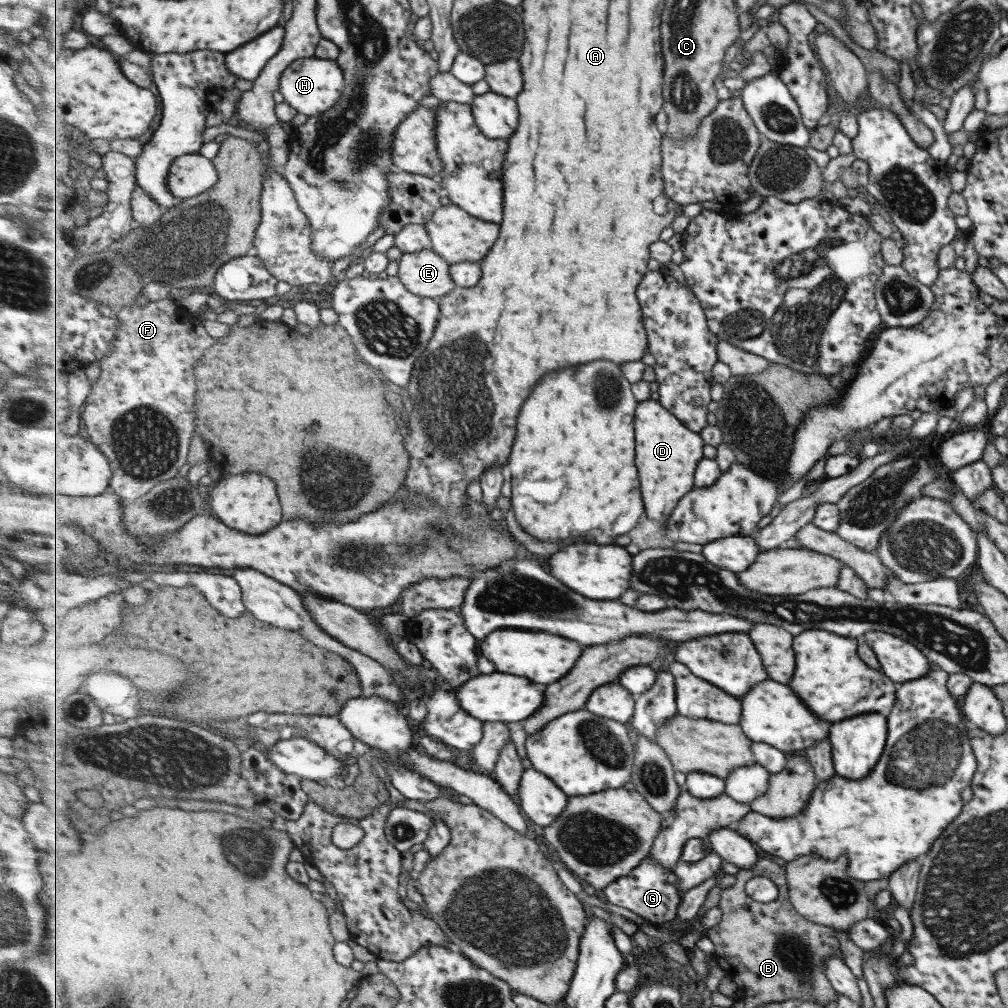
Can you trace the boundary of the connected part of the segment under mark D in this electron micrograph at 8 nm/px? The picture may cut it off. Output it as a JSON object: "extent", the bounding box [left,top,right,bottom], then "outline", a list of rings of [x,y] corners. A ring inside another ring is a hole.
{"extent":[635,401,705,523],"outline":[[[641,401],[635,408],[637,428],[635,428],[635,466],[641,468],[641,482],[645,492],[647,514],[653,520],[668,523],[671,512],[676,510],[679,500],[689,494],[695,484],[695,470],[699,461],[705,458],[701,433],[687,428],[680,417],[675,416],[660,401]]]}

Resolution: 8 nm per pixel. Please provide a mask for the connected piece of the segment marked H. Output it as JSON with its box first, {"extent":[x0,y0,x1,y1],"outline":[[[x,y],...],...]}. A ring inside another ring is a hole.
{"extent":[279,56,346,118],"outline":[[[316,56],[292,62],[284,70],[279,85],[286,102],[298,113],[310,118],[319,117],[333,109],[346,89],[344,69],[340,67],[340,64],[336,60],[325,60]]]}

